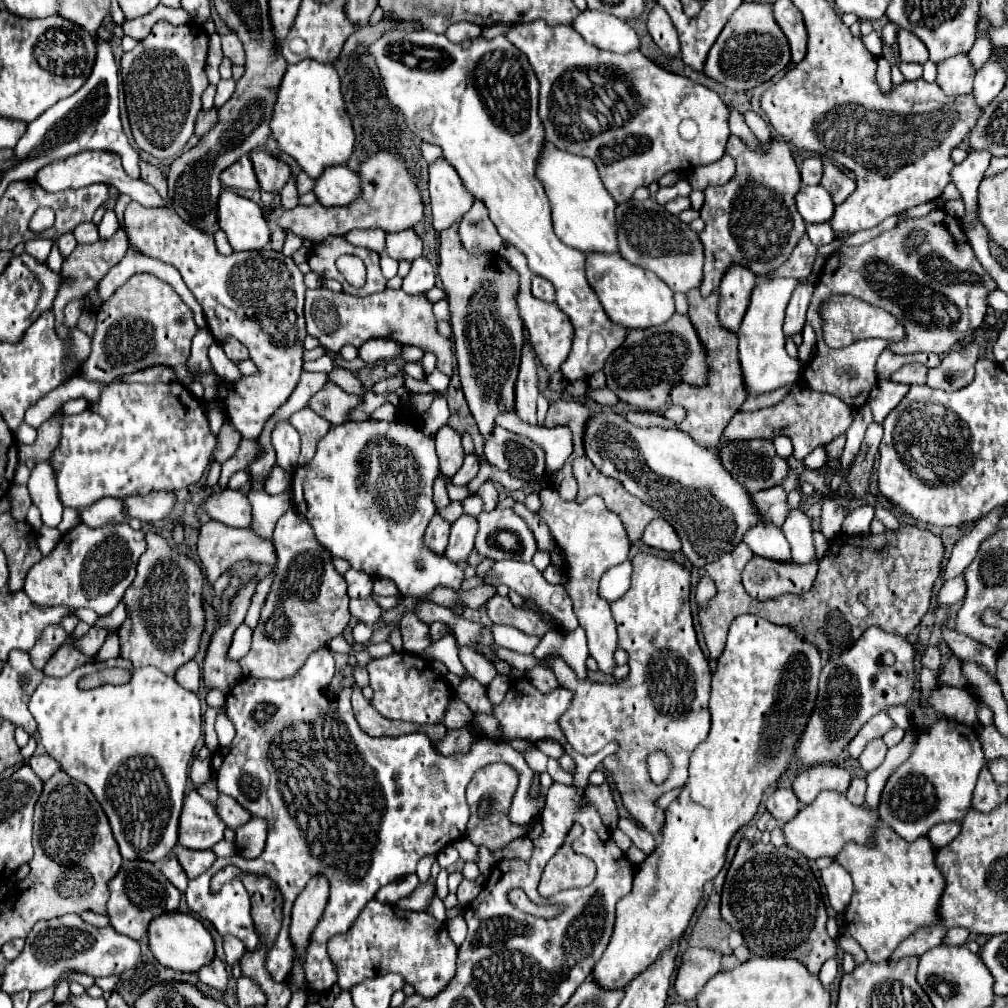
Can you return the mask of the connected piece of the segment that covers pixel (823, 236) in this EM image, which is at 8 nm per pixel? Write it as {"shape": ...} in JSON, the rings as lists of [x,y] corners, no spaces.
{"shape":[[[830,222],[826,224],[812,224],[806,228],[810,240],[816,244],[816,246],[822,246],[822,244],[830,244],[834,240],[834,230],[830,230]]]}

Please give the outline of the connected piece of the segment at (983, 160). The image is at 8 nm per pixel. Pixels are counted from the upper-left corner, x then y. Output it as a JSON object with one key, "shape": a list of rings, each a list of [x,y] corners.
{"shape":[[[970,152],[966,160],[952,168],[952,184],[962,192],[962,198],[966,202],[966,216],[974,216],[976,208],[976,196],[978,196],[978,184],[984,178],[984,170],[988,168],[990,154],[988,152]]]}

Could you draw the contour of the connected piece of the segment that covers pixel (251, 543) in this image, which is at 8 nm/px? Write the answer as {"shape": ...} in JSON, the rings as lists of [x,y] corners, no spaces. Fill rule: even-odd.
{"shape":[[[214,520],[202,524],[198,530],[198,556],[202,560],[208,582],[216,582],[218,576],[224,574],[234,562],[244,560],[244,558],[250,558],[256,562],[268,562],[268,564],[274,564],[274,560],[276,560],[274,546],[270,540],[260,540],[248,528],[230,528],[220,522],[214,522]]]}

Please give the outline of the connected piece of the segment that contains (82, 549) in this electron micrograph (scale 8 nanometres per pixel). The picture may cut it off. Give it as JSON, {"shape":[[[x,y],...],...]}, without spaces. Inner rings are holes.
{"shape":[[[128,522],[106,524],[102,528],[78,524],[62,536],[58,546],[46,558],[30,568],[24,592],[38,606],[92,608],[98,616],[110,614],[132,584],[138,558],[144,550],[144,532],[132,530]]]}

